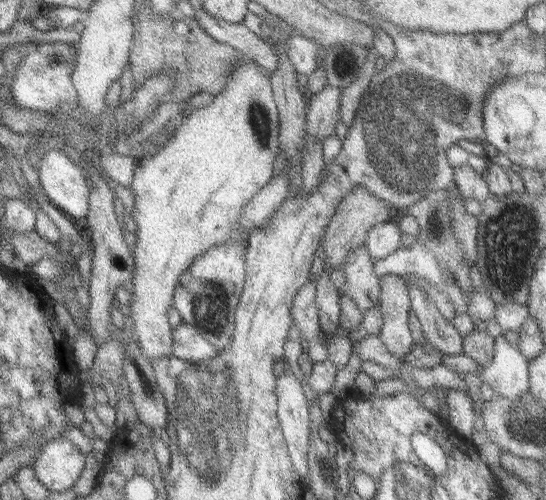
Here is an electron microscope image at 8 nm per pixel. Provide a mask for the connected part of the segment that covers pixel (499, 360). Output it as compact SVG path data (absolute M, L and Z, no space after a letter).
M504 332L494 339L494 356L489 365L473 374L462 374L466 383L487 383L497 396L516 401L527 394L530 387L529 362L519 353L518 347L507 341Z

